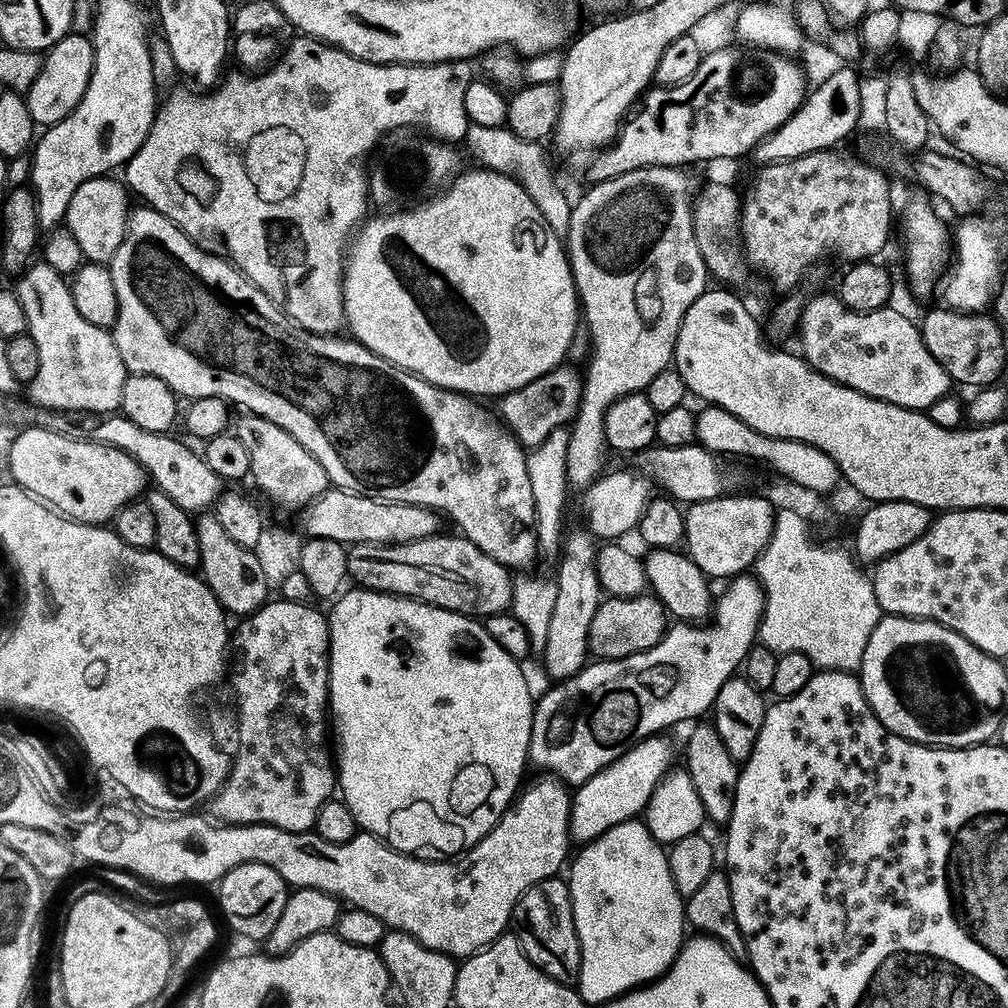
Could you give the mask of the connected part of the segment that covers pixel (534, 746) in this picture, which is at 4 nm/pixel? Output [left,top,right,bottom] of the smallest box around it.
[528,574,764,786]

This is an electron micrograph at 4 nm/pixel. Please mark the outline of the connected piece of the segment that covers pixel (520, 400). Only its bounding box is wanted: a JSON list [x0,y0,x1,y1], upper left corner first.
[499,367,584,450]

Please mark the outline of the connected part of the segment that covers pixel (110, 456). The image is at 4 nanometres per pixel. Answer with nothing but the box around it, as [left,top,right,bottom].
[8,426,146,525]

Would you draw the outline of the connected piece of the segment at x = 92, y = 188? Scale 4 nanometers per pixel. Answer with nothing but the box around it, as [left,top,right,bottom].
[63,175,130,262]

